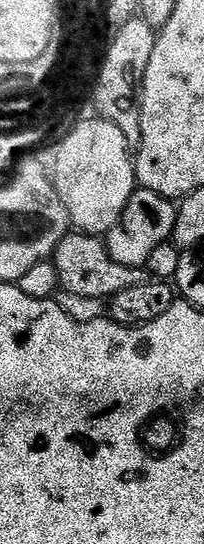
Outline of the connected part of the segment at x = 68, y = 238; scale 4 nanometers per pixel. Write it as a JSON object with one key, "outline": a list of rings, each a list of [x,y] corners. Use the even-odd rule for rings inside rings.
{"outline":[[[81,233],[66,235],[54,250],[53,263],[54,271],[58,274],[59,288],[76,297],[96,297],[109,301],[116,293],[132,289],[132,285],[140,285],[148,279],[147,272],[143,268],[120,265],[120,261],[114,261],[108,253],[105,242],[97,235]]]}

